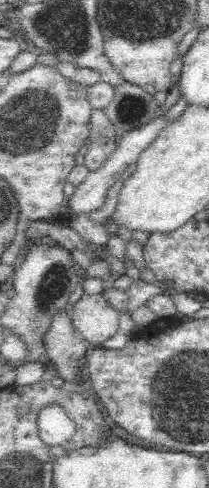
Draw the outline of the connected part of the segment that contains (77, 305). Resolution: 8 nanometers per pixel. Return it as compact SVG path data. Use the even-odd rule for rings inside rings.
M82 292L80 299L73 304L74 311L70 317L73 329L83 341L95 346L114 338L120 330L118 307L108 299L104 292Z

